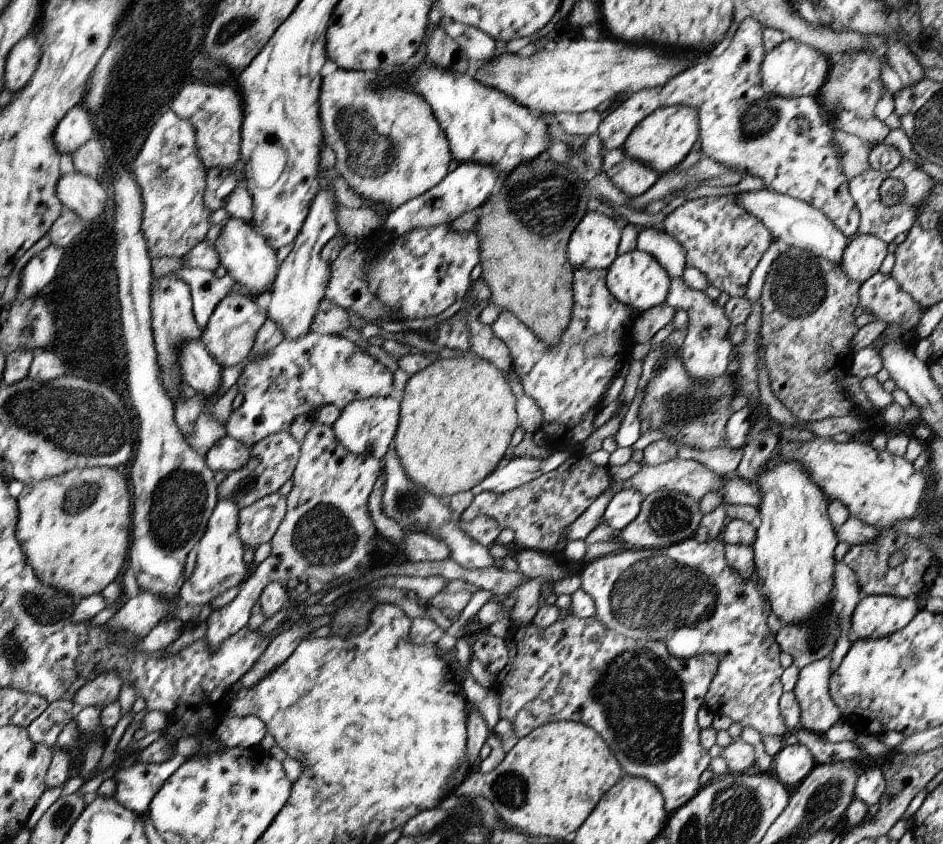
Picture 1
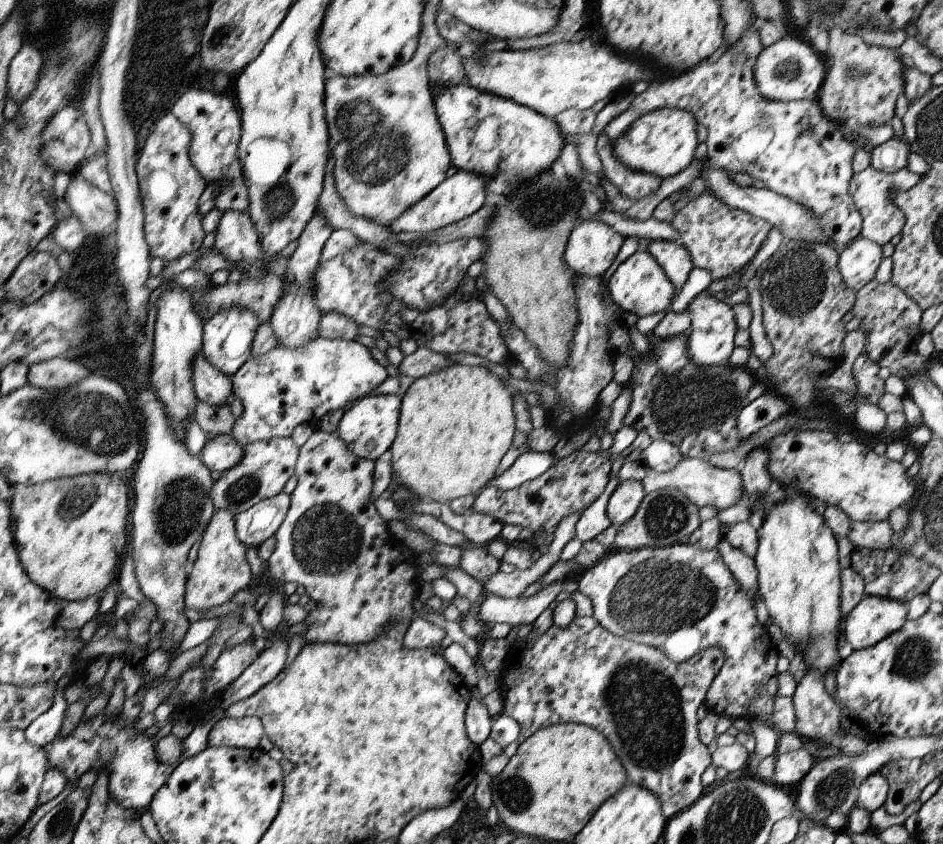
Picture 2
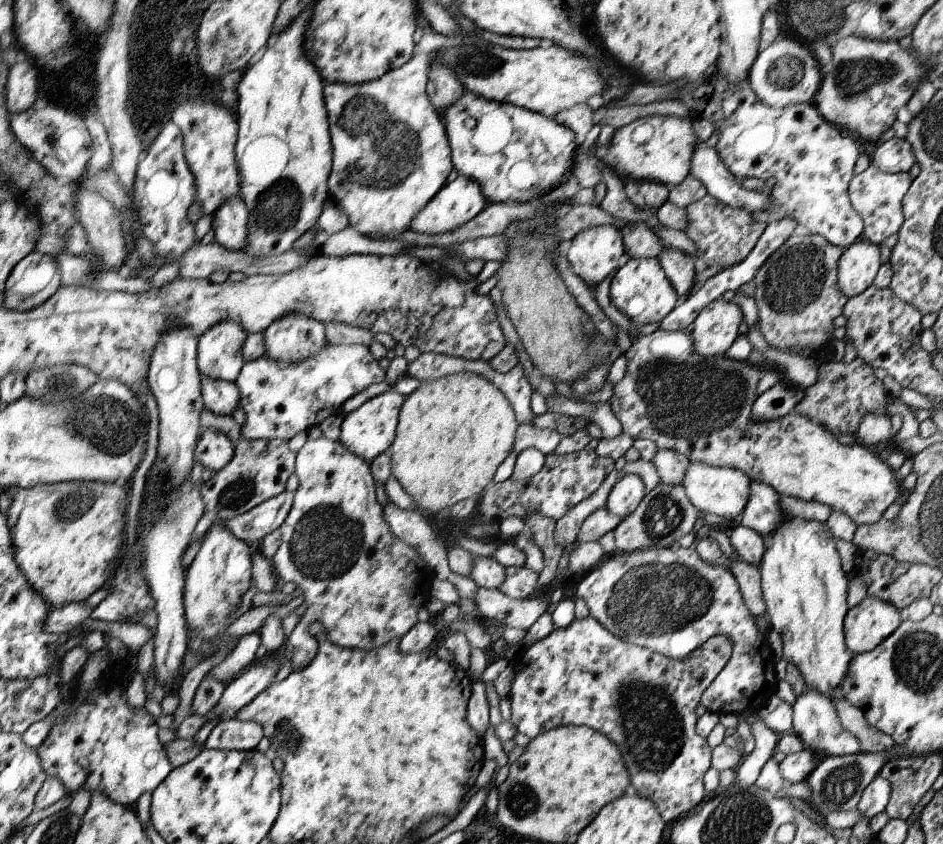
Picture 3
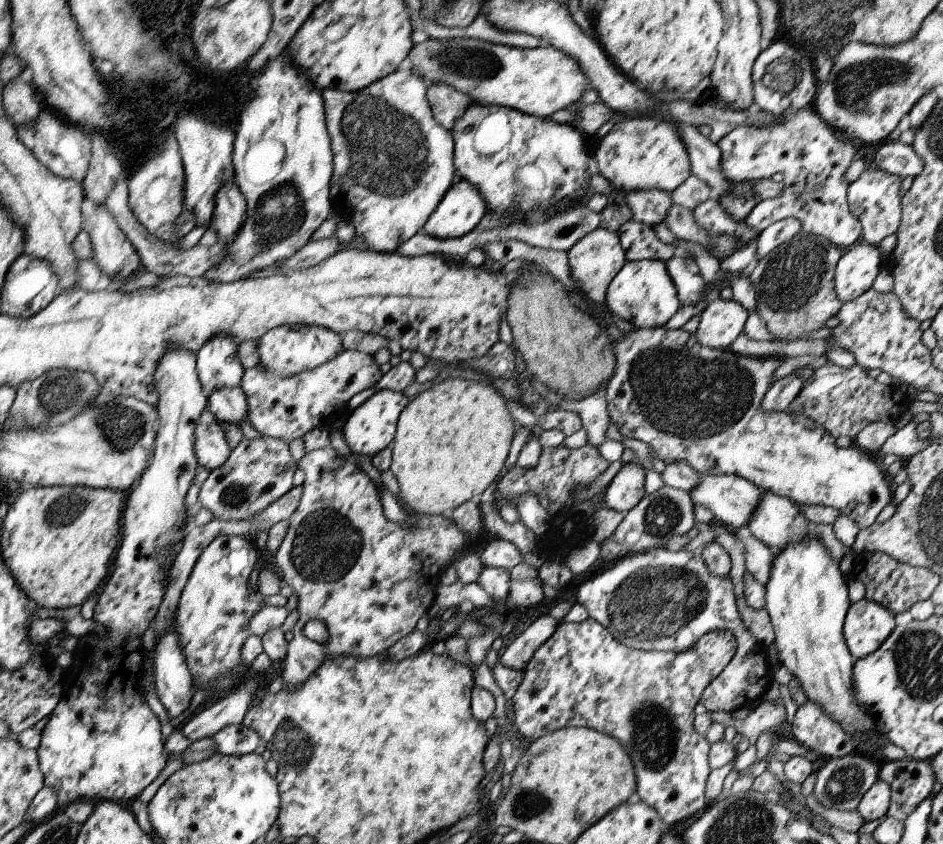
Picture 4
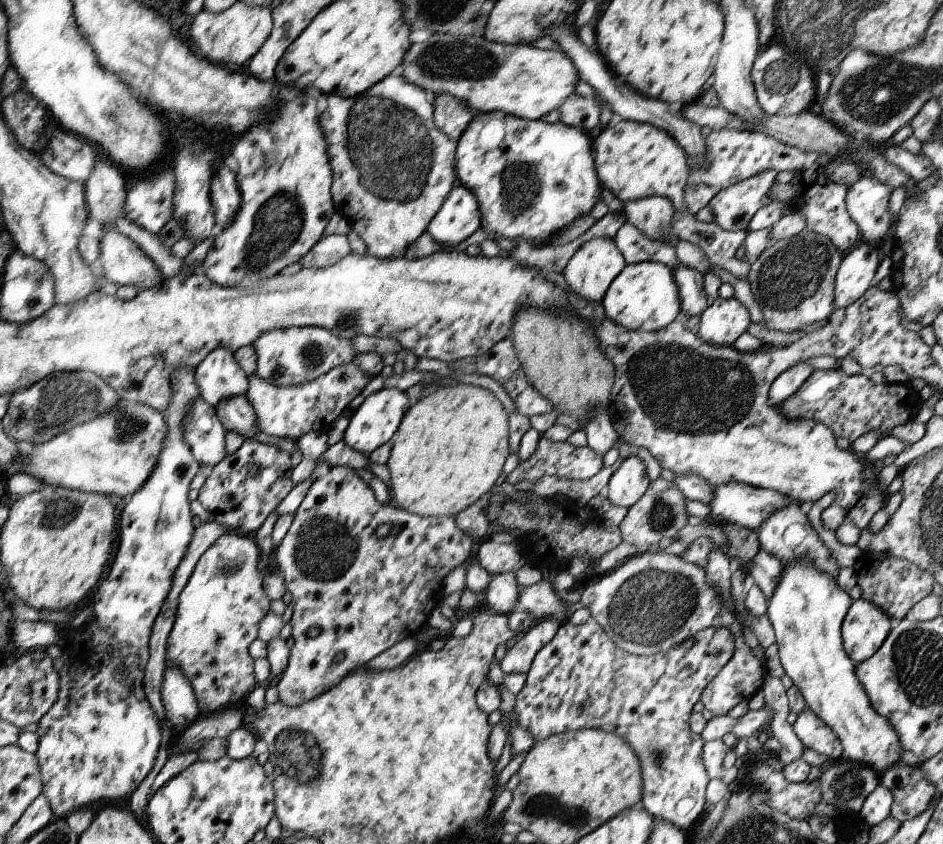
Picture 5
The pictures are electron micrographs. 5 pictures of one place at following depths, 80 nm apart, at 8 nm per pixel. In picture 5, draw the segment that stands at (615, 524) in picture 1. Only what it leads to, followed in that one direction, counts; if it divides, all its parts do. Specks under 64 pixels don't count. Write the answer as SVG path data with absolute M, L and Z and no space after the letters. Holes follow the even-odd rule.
M634 453L614 469L605 494L612 506L629 509L648 491L650 482L644 462Z

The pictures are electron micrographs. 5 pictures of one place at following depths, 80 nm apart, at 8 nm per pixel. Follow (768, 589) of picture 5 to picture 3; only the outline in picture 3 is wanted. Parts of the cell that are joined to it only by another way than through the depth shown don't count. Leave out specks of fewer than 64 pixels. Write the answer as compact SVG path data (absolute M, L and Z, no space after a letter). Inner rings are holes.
M735 525L730 542L738 558L746 564L760 567L767 549L767 541L757 532L742 525Z

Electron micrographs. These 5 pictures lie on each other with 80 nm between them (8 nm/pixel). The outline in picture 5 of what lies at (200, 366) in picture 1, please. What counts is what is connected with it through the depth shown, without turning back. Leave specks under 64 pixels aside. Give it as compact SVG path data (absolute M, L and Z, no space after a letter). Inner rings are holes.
M244 395L225 400L214 408L227 431L232 430L245 439L254 439L261 432L256 411Z

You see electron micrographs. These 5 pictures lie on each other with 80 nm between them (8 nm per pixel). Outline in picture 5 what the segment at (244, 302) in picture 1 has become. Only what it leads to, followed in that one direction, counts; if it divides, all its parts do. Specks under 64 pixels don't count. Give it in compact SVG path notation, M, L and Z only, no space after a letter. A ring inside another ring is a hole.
M224 347L212 351L194 371L200 396L213 407L219 407L220 403L232 397L245 396L250 388L250 380L247 373L245 373L240 364L238 364L234 353Z

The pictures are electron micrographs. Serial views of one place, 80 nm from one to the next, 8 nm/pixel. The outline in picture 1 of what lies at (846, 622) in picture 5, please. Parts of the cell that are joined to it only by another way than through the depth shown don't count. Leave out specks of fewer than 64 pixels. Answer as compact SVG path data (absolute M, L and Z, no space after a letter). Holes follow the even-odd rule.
M867 595L856 605L851 616L851 631L862 640L884 638L904 628L918 612L916 597L903 599L892 595Z

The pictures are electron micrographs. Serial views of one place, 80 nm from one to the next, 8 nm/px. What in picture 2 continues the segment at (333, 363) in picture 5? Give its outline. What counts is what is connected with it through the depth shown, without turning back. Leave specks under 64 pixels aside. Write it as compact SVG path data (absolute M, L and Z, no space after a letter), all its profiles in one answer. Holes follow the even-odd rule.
M317 210L316 216L313 217L308 228L300 235L298 247L290 256L289 266L284 276L282 276L283 279L289 280L289 288L285 291L280 304L277 305L269 322L275 339L277 340L276 347L286 347L290 350L299 349L310 344L319 336L322 316L315 305L311 282L313 281L316 267L319 267L322 247L332 231L333 228L330 228L328 224L325 223L325 220L319 214L319 210Z

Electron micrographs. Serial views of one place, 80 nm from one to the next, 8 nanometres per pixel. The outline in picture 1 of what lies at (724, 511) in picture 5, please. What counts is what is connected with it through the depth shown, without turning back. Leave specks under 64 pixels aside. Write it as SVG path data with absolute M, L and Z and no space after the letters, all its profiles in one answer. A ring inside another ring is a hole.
M676 457L674 460L665 462L660 466L653 467L643 464L642 470L629 480L626 480L625 482L612 482L615 486L611 489L611 498L618 491L624 489L637 490L642 496L644 496L644 498L653 492L662 489L670 489L671 491L683 492L691 499L700 502L709 492L718 492L722 496L723 487L725 486L725 482L723 481L724 478L724 475L718 475L716 472L706 467L704 463L693 459L682 459Z

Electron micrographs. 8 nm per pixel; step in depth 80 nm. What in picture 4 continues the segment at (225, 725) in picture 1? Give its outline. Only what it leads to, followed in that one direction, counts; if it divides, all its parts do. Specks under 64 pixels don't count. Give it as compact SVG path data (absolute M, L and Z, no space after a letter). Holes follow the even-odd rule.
M242 724L225 726L212 738L216 741L218 753L238 756L254 753L261 740L259 733Z

